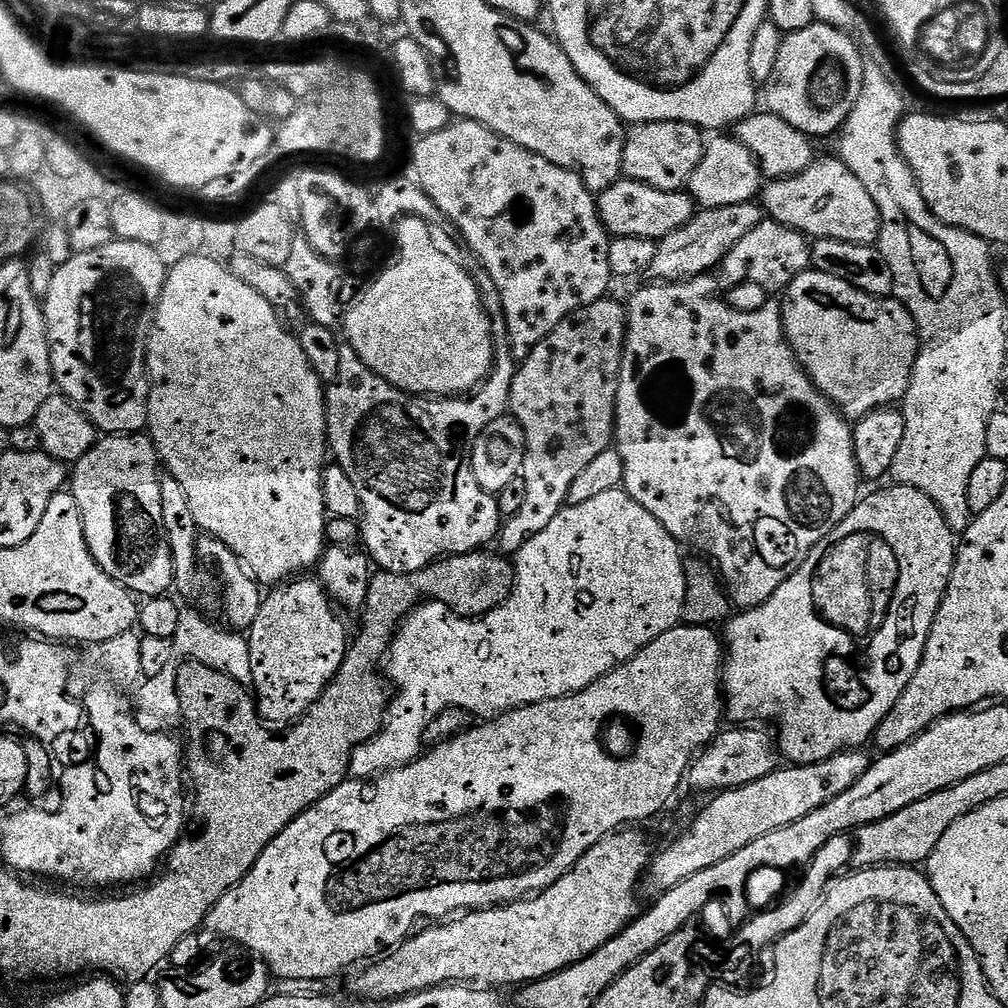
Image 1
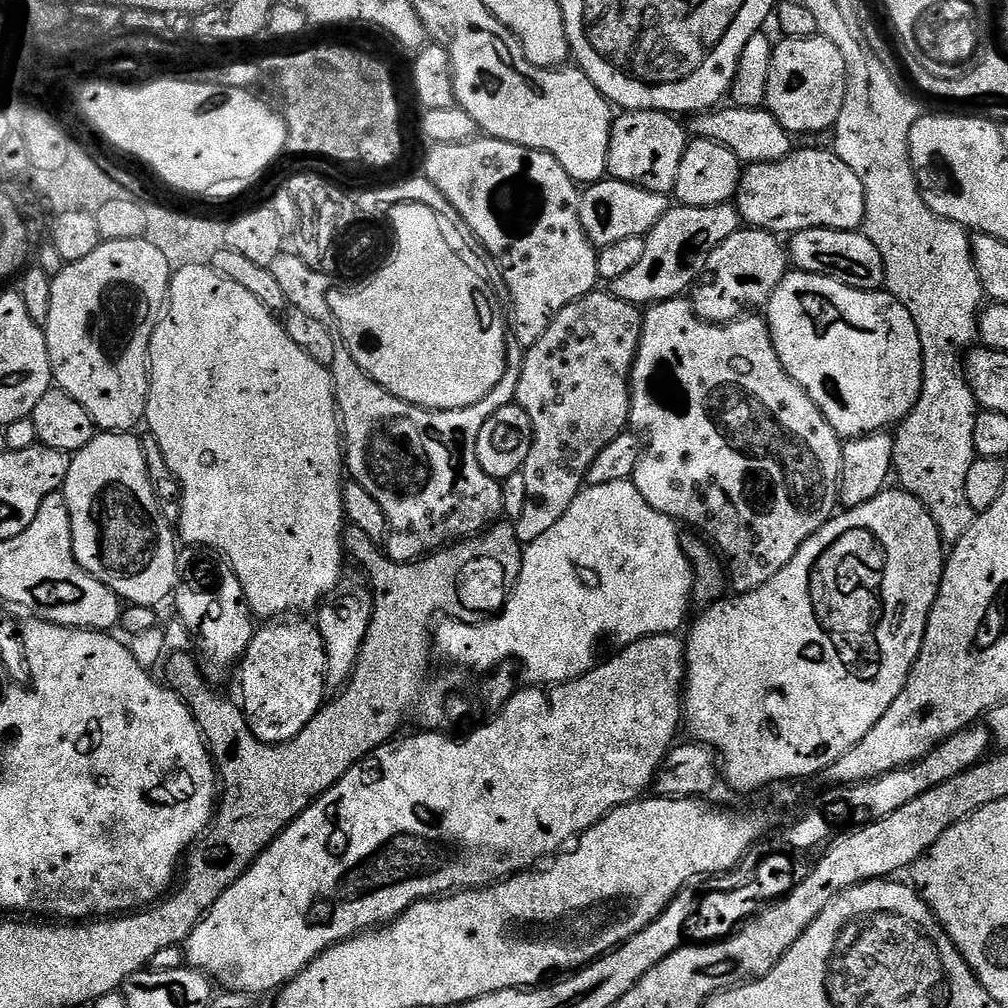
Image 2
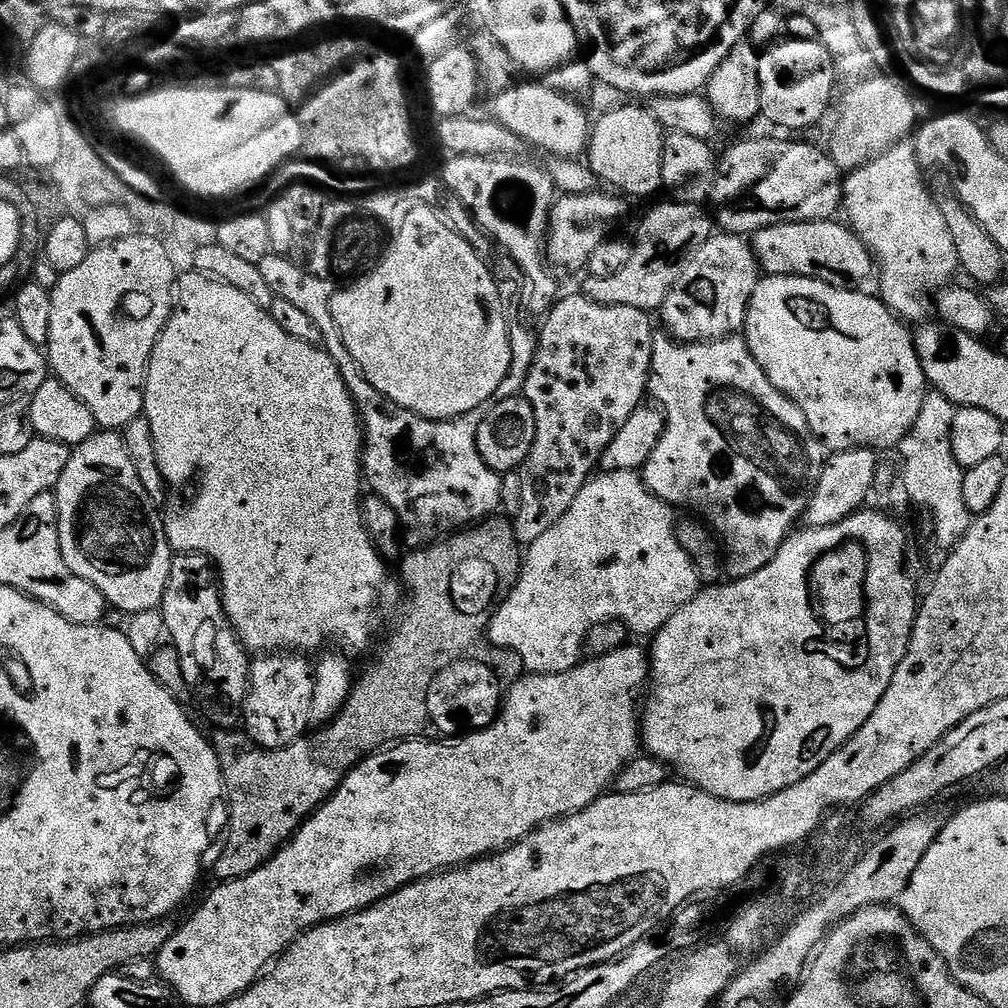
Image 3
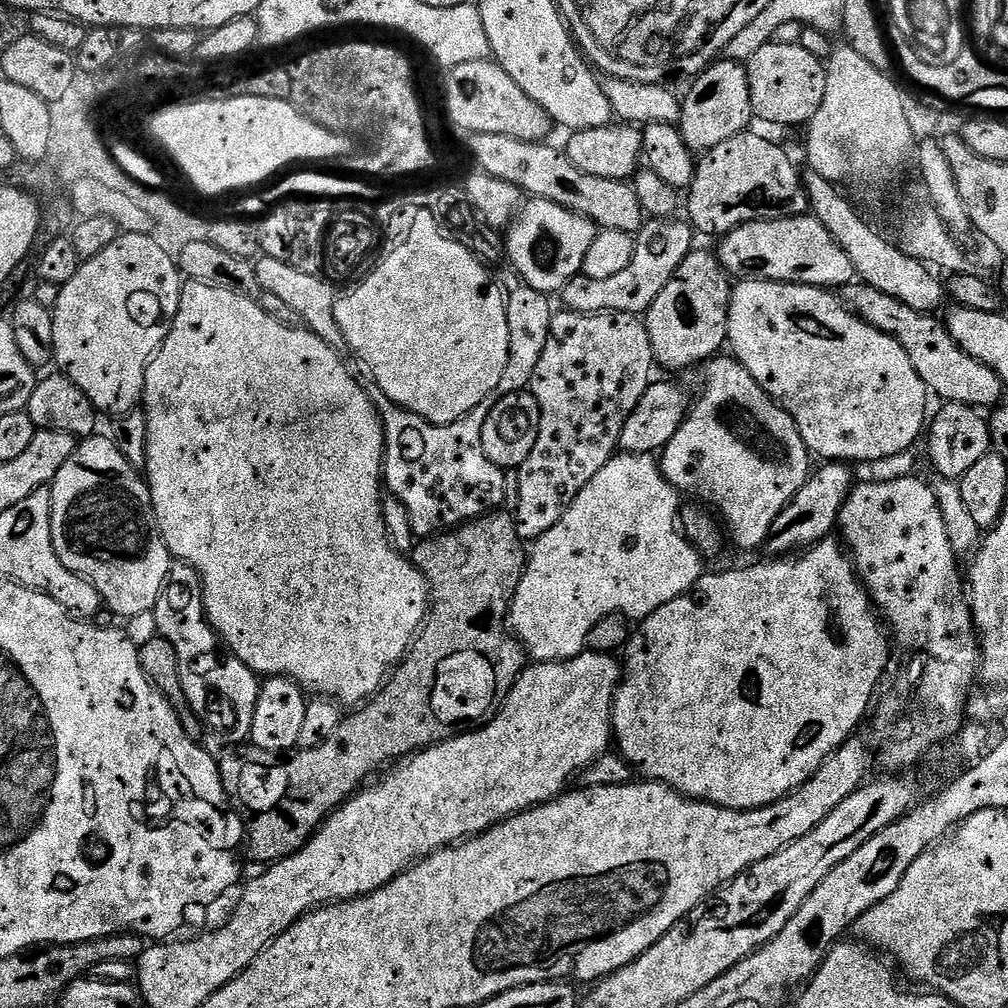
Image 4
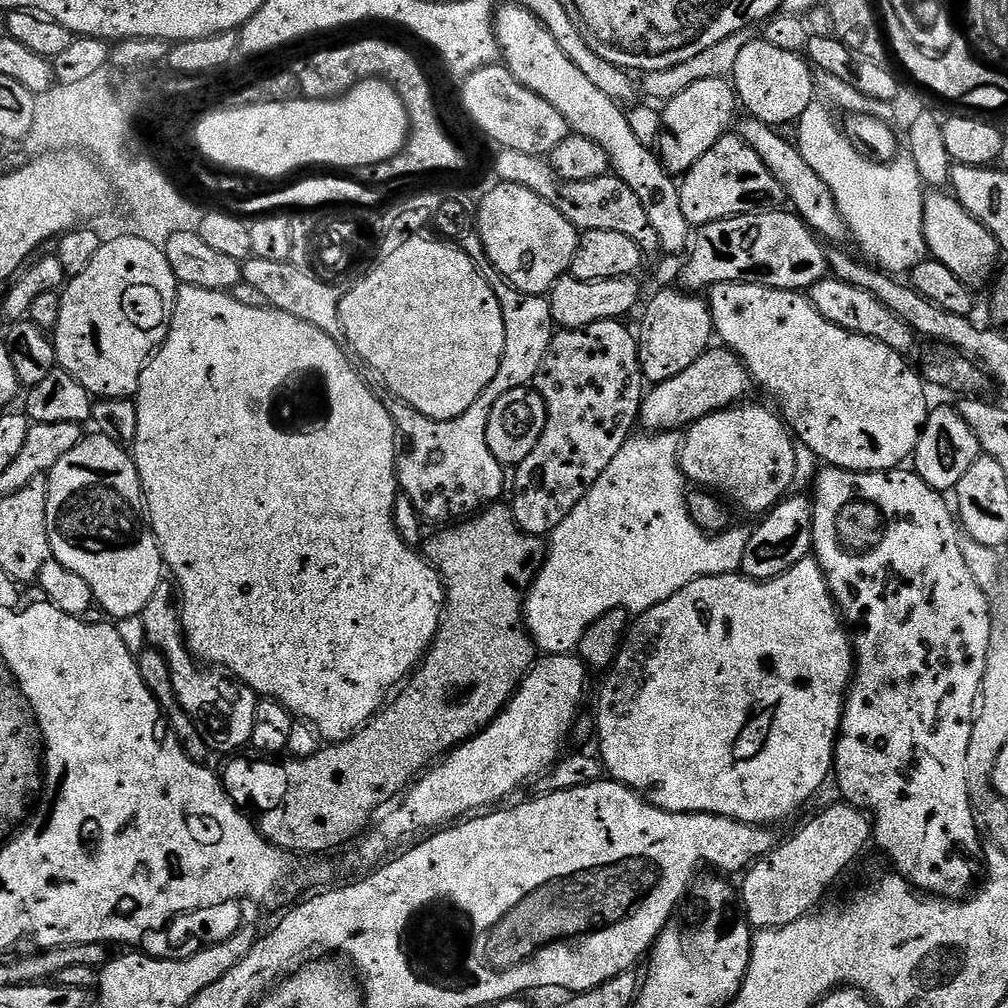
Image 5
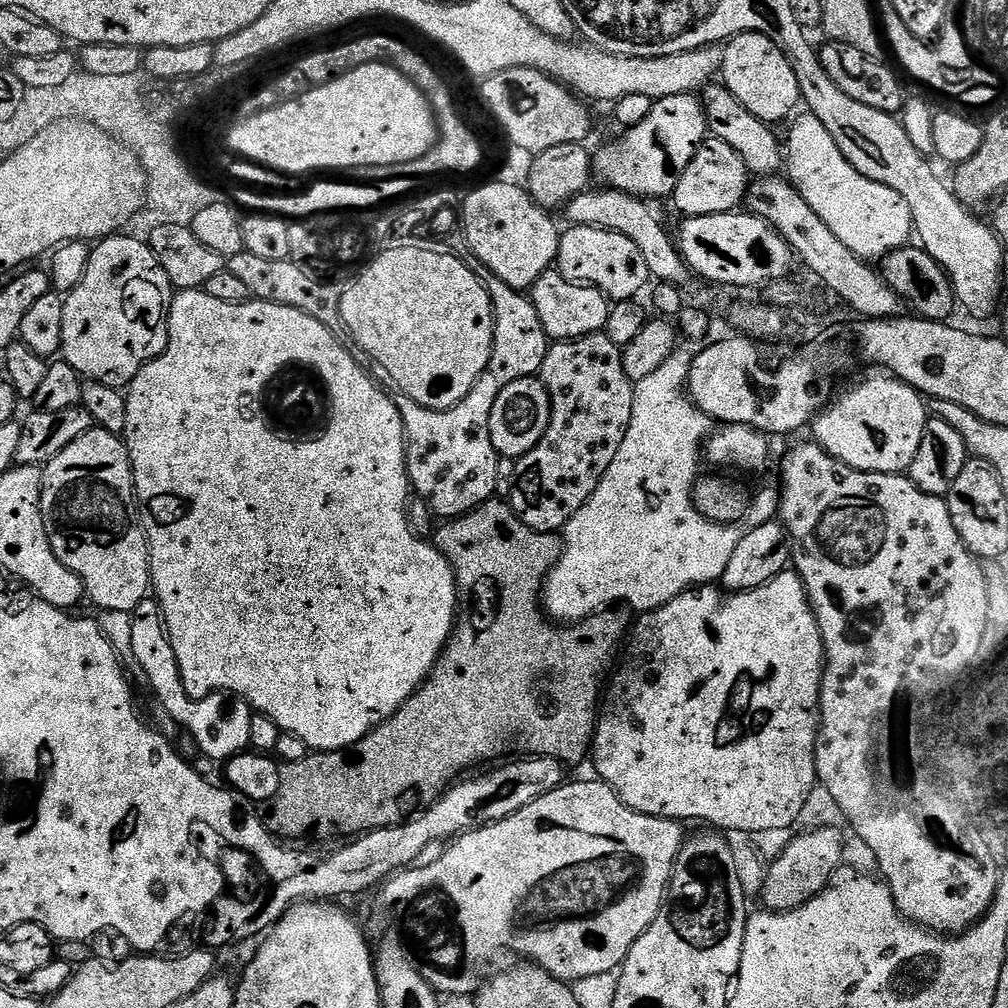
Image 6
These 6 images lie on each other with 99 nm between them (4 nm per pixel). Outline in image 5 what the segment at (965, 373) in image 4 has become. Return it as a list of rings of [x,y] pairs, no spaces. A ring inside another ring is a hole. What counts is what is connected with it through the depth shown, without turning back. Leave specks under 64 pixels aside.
[[[829,274],[814,282],[814,286],[806,290],[806,295],[818,310],[818,314],[826,318],[826,322],[834,326],[842,326],[842,330],[850,330],[866,338],[874,338],[890,346],[890,350],[901,354],[909,354],[908,352],[916,348],[918,337],[912,327],[902,318],[898,318],[898,314],[894,314],[890,306],[886,306],[877,296],[870,294],[870,290],[862,290],[862,286],[842,282],[835,274]]]

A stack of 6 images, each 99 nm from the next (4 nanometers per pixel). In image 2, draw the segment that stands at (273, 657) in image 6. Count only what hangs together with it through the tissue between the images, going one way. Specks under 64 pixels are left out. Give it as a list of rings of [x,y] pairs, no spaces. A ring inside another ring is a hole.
[[[208,264],[186,266],[185,268],[177,268],[172,273],[172,282],[168,285],[168,302],[160,317],[159,324],[156,325],[152,341],[148,347],[148,410],[146,413],[146,428],[148,424],[148,432],[150,436],[157,440],[158,447],[162,450],[162,455],[166,458],[166,466],[170,468],[176,481],[180,486],[182,493],[180,497],[180,518],[178,521],[178,536],[185,545],[203,546],[205,549],[211,550],[224,557],[232,569],[236,571],[238,582],[242,582],[244,587],[244,601],[247,602],[253,617],[268,616],[264,618],[284,618],[289,614],[304,614],[307,608],[315,609],[317,605],[323,601],[324,597],[340,583],[344,568],[344,560],[346,561],[346,553],[344,551],[344,530],[346,521],[344,518],[344,503],[342,502],[342,494],[344,493],[344,483],[346,480],[346,465],[344,463],[344,445],[342,443],[342,433],[340,431],[340,418],[336,415],[336,399],[334,398],[334,390],[332,389],[332,373],[329,369],[318,366],[318,362],[314,362],[314,358],[310,358],[310,354],[306,354],[306,350],[298,346],[293,338],[287,334],[283,323],[273,313],[266,310],[266,306],[262,306],[262,302],[258,302],[258,298],[254,298],[254,294],[249,294],[245,288],[238,286],[238,282],[230,282],[230,278],[222,278]]]

